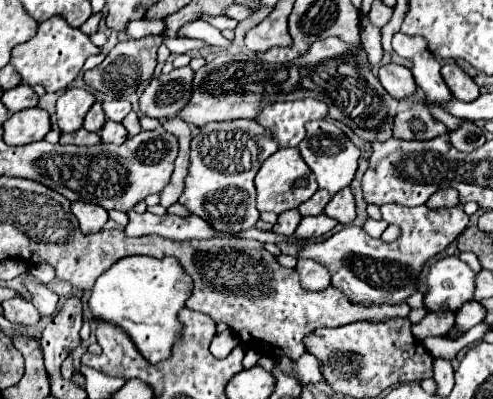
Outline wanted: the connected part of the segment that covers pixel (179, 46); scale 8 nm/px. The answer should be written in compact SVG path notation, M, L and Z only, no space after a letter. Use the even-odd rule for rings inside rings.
M175 38L175 40L167 40L165 44L167 44L167 48L169 48L173 54L185 54L185 52L189 52L189 50L193 50L193 48L210 46L202 40L187 38Z

